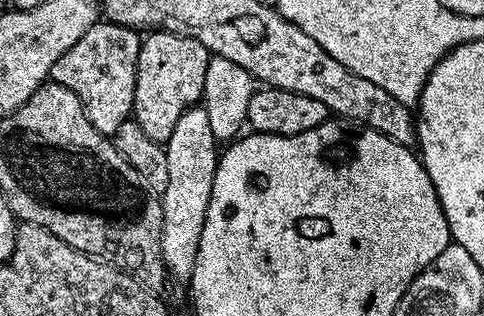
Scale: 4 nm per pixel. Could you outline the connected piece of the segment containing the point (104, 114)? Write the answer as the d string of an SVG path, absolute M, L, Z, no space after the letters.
M100 19L94 27L90 27L90 31L86 31L86 35L82 35L82 39L78 39L78 43L74 43L74 47L70 47L70 51L66 51L66 55L58 58L58 63L54 63L52 68L51 80L66 86L70 91L74 91L74 95L78 95L86 111L86 119L90 119L90 123L94 123L94 127L106 138L111 139L118 127L122 127L122 123L126 123L132 117L141 40L141 34L137 30Z

